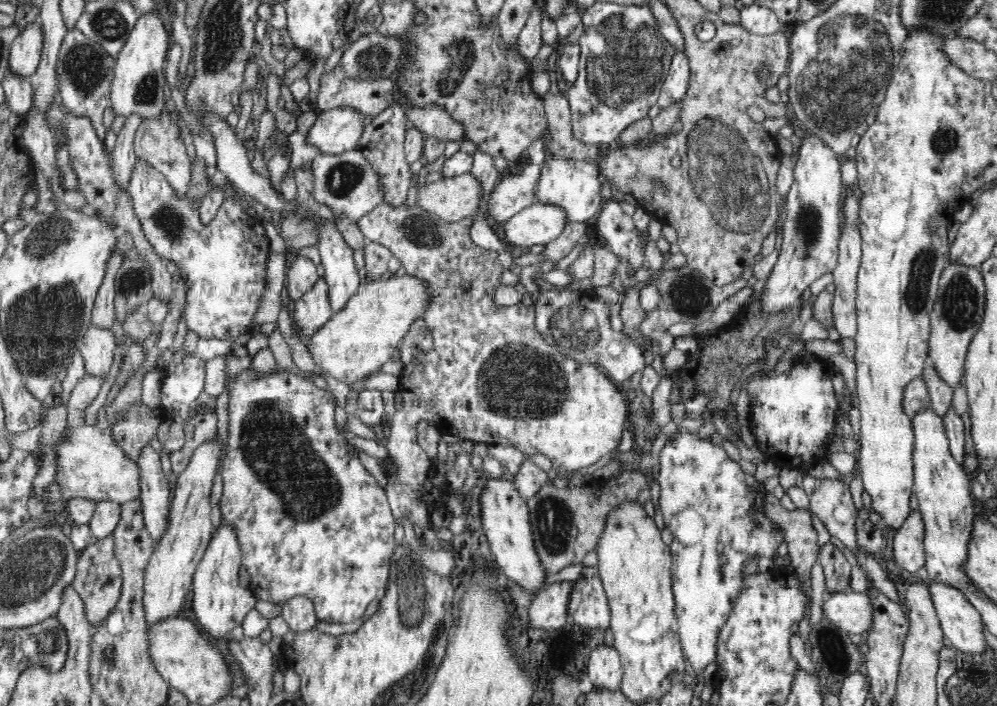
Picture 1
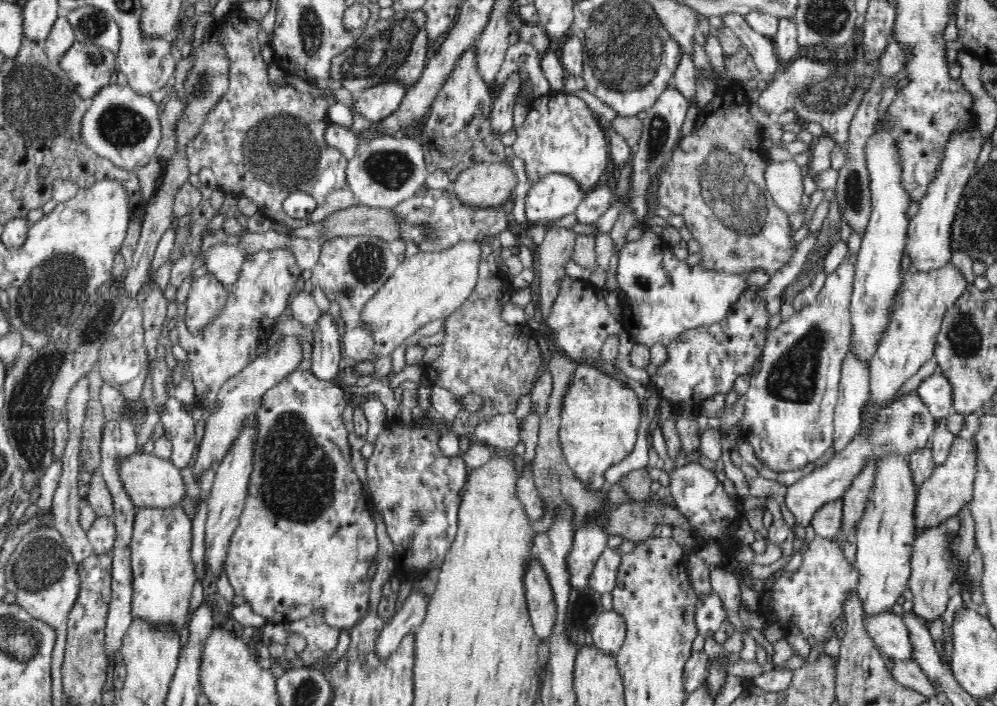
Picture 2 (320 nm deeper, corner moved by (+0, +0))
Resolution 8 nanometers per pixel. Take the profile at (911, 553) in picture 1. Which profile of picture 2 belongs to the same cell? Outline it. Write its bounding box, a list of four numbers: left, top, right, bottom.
[913,436,976,532]

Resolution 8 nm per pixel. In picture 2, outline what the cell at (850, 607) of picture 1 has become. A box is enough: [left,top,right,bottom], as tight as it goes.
[865,613,913,661]

